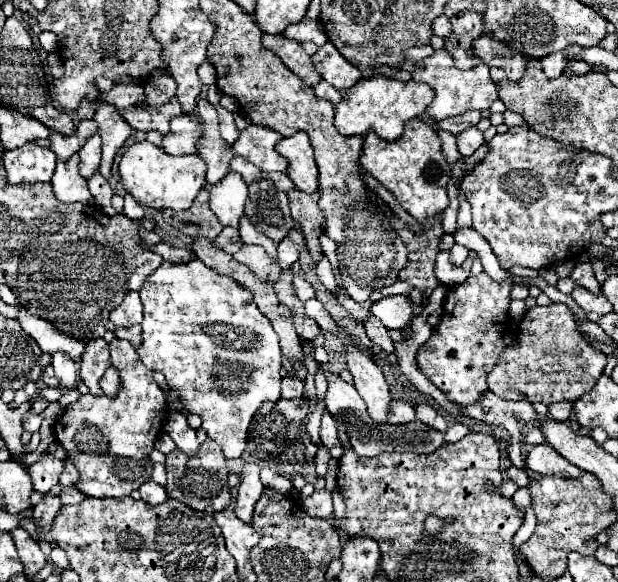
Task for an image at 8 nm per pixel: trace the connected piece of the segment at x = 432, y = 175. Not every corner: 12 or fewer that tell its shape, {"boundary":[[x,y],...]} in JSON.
{"boundary":[[431,122],[367,132],[359,166],[413,218],[449,206],[449,164]]}

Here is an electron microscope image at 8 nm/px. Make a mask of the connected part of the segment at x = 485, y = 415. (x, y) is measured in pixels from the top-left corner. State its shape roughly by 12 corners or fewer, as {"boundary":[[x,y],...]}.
{"boundary":[[487,392],[463,414],[503,426],[511,465],[525,468],[520,443],[537,414],[529,402]]}

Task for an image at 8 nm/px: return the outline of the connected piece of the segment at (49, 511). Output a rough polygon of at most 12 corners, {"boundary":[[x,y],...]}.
{"boundary":[[45,494],[33,508],[33,522],[49,528],[55,512],[61,508],[59,498]]}

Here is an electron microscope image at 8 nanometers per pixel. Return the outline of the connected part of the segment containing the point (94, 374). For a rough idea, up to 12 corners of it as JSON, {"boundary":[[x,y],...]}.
{"boundary":[[103,338],[89,340],[79,376],[91,394],[103,394],[99,380],[111,361]]}

